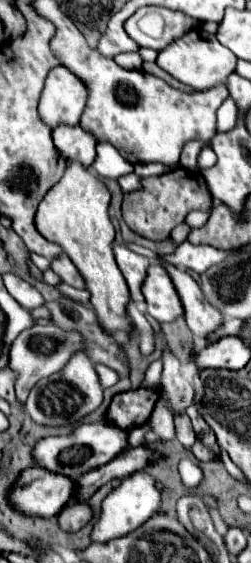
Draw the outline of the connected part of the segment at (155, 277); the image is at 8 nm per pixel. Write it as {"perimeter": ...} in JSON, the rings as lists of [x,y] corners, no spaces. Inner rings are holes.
{"perimeter":[[[160,263],[148,267],[148,275],[142,283],[142,295],[148,305],[148,313],[158,321],[174,321],[182,315],[182,305],[178,303],[178,293],[166,275],[166,269]]]}

